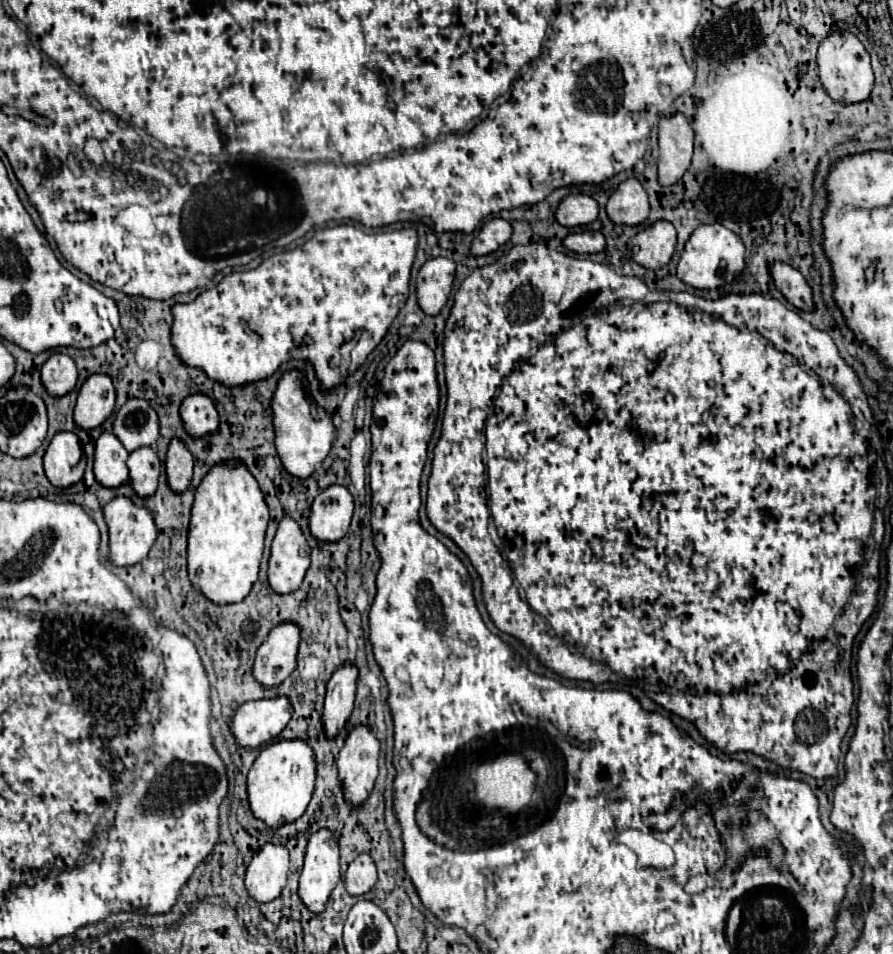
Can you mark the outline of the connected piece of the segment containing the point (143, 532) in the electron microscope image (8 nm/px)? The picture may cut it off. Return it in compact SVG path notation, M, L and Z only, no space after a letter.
M117 496L105 504L103 514L105 514L105 522L109 526L111 562L115 566L131 566L131 564L141 562L157 540L157 524L155 524L151 510L145 506L133 504L131 498L127 498L127 496Z

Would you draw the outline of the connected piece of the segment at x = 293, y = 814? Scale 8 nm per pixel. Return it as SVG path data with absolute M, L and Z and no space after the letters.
M295 738L263 746L247 776L247 794L253 814L271 828L295 822L305 812L307 804L313 798L315 774L317 774L317 758L309 742Z

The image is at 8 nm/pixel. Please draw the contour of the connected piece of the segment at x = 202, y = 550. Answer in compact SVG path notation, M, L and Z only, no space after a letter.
M237 458L215 464L195 490L189 524L189 578L215 604L241 602L255 584L269 508L255 476Z

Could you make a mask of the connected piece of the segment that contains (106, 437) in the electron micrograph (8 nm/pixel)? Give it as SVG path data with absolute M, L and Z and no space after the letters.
M103 432L95 442L95 478L101 486L115 488L129 480L127 470L129 452L111 432Z

